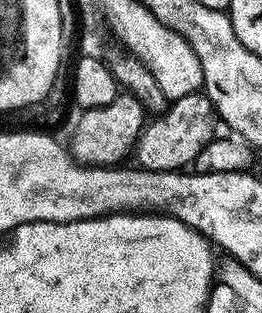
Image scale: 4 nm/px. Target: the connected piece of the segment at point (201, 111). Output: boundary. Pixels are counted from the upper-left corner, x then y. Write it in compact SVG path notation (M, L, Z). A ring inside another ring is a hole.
M202 91L170 101L170 108L162 115L156 115L139 134L138 167L147 168L151 172L177 172L194 165L197 154L205 150L210 140L216 139L215 124L217 125L215 107Z

